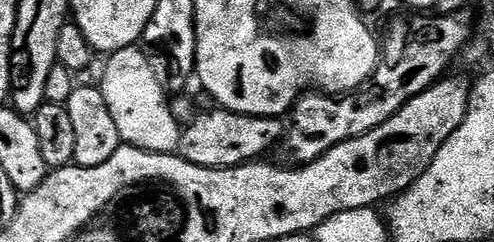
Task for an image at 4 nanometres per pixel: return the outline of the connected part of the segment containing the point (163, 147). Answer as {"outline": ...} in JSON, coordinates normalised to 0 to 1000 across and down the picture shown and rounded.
{"outline":[[[281,190],[257,194],[217,231],[213,260],[219,264],[211,277],[211,314],[198,331],[198,355],[206,401],[215,401],[215,450],[223,450],[223,483],[231,483],[231,533],[241,587],[289,624],[310,624],[314,640],[338,640],[354,628],[364,603],[368,508],[356,496],[356,475],[348,463],[346,434],[340,430],[342,380],[312,302],[300,231]]]}

